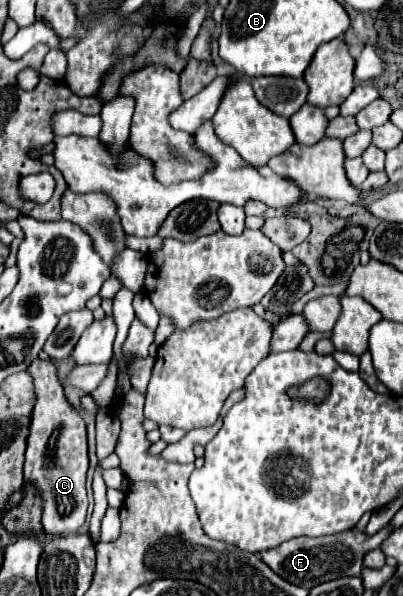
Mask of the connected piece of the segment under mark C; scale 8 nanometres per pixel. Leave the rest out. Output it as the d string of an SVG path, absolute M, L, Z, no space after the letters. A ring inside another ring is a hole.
M35 359L27 369L35 381L37 403L31 417L31 431L25 453L25 485L33 485L43 499L41 525L45 533L75 533L87 515L85 473L89 467L87 457L87 425L79 411L67 401L59 373L51 359Z

